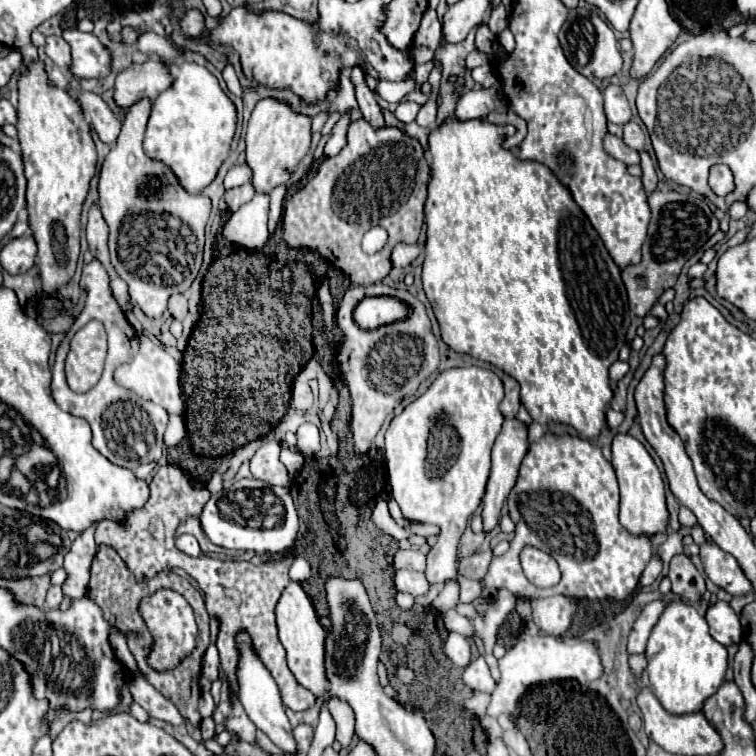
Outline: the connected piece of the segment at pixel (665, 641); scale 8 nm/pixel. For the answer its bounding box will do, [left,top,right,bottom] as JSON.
[645,602,727,716]

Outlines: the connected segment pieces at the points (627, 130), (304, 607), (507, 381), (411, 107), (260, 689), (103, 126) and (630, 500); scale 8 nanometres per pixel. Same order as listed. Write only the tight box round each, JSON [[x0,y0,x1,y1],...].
[[623,122,645,150],[275,582,325,696],[499,376,519,418],[395,102,421,122],[235,628,295,754],[83,92,121,144],[613,434,669,536]]

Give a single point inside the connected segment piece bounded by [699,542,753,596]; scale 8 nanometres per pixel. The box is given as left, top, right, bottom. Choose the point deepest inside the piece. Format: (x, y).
(722, 569)

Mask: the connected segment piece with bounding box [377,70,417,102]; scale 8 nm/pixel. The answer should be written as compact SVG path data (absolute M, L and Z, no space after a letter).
M411 70L403 80L399 82L389 82L389 80L379 80L377 84L377 92L381 94L381 98L385 98L387 102L401 102L401 98L413 90L417 90L417 82L415 82L415 72Z

